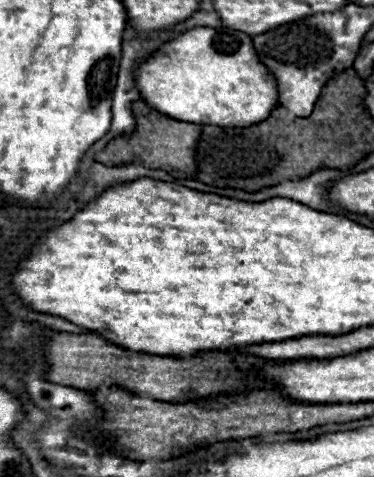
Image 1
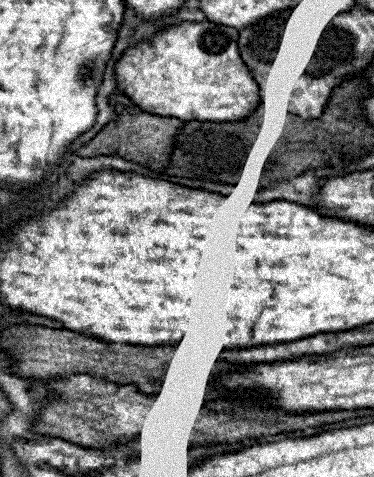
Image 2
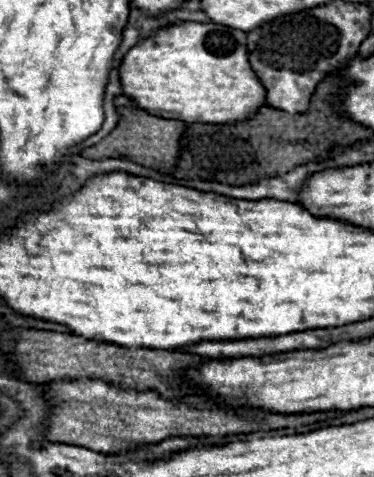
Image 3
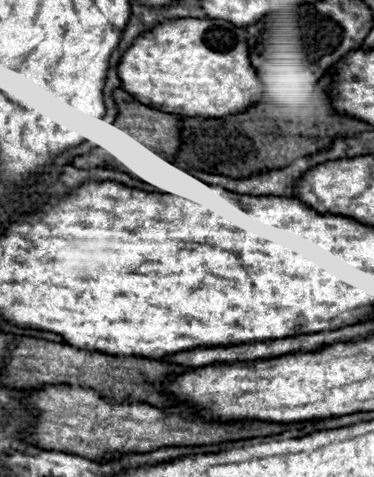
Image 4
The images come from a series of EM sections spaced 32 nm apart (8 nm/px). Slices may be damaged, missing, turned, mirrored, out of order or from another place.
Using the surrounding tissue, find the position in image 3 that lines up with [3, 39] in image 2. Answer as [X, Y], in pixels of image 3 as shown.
[17, 44]

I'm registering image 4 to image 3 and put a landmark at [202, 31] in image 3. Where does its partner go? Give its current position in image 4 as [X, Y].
[204, 28]

